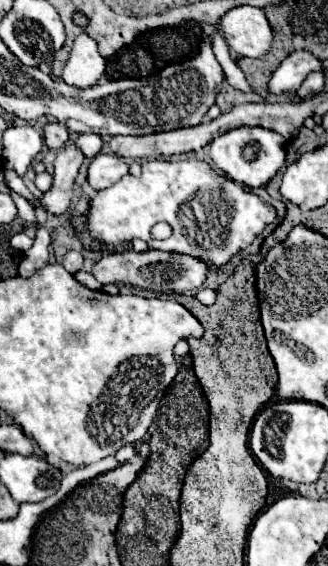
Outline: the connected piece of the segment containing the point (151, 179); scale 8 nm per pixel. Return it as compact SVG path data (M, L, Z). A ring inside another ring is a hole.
M193 153L172 156L167 161L152 159L142 165L142 175L124 175L112 187L98 191L88 205L88 229L90 235L106 245L120 245L132 239L144 239L150 249L168 251L168 253L184 253L194 259L208 263L210 269L220 269L226 265L236 253L244 251L264 229L276 219L276 209L248 187L236 183L234 179L216 173L206 161L198 161ZM166 221L172 225L172 237L164 241L150 239L150 229L158 223Z

